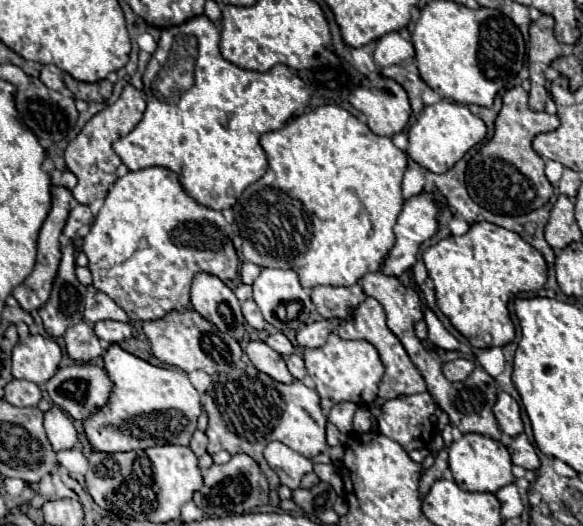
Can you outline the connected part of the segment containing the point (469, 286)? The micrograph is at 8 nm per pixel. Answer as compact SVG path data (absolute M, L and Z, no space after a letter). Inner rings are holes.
M490 222L472 224L464 236L448 236L430 246L422 260L434 282L436 302L452 326L476 348L504 346L514 338L508 316L510 296L546 284L546 262L516 232Z

